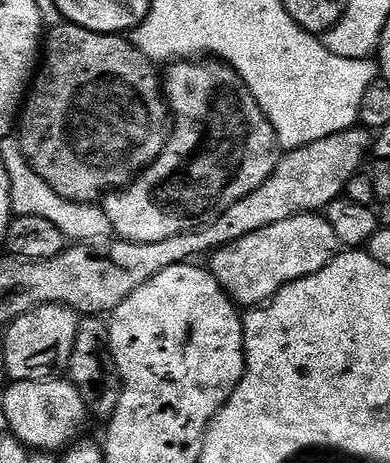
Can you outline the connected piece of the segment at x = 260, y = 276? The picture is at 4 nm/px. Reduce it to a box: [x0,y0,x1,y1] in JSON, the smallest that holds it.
[210,212,341,307]

